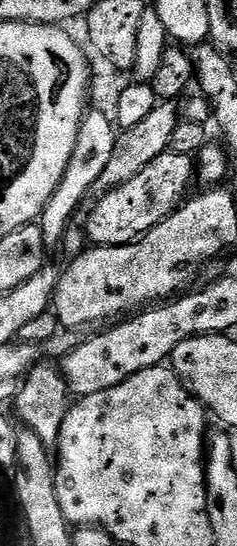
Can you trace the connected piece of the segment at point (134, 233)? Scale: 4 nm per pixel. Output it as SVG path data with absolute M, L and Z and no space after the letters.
M161 153L144 171L140 171L123 185L103 192L102 198L94 205L94 210L86 217L84 233L91 246L99 245L127 245L130 241L137 241L142 234L152 227L156 227L174 210L187 200L191 192L190 180L196 177L196 161L194 157L179 153Z

